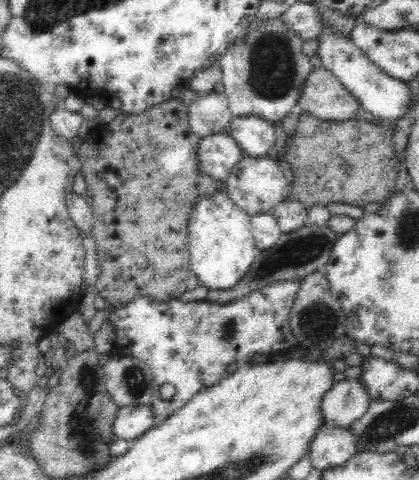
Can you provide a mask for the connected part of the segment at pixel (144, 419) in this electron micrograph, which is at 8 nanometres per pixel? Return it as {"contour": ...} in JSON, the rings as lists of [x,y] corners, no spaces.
{"contour":[[[150,405],[119,407],[114,416],[112,432],[129,442],[142,436],[154,424],[154,413]]]}

